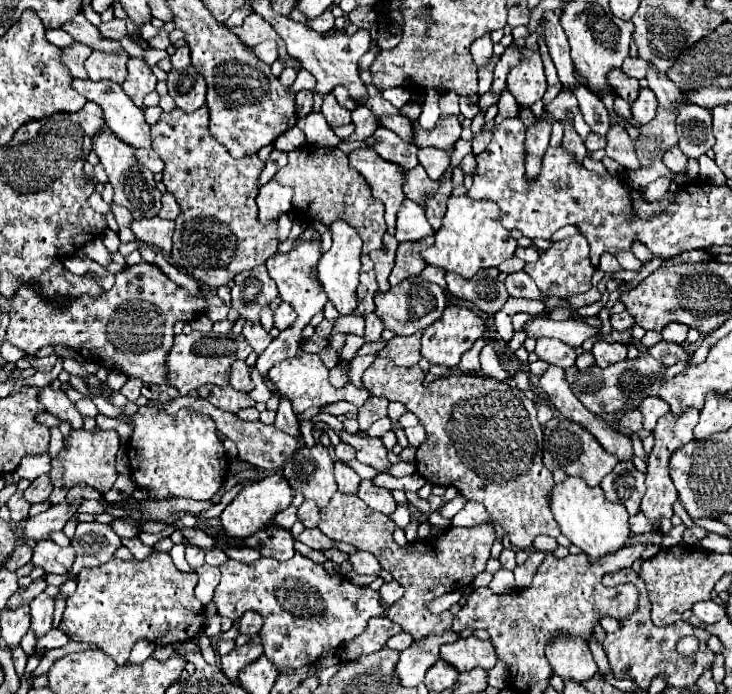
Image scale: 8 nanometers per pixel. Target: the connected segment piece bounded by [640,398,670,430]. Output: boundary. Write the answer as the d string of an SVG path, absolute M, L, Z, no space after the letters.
M644 398L644 400L640 402L640 410L642 410L642 414L644 414L644 428L646 428L646 430L654 430L658 418L664 416L670 408L664 406L664 404L660 404L660 400Z

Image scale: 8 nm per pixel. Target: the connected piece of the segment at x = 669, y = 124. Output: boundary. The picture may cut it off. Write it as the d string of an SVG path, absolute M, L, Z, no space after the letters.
M658 106L654 120L640 126L640 138L636 140L636 154L642 166L652 164L654 160L662 160L664 148L670 148L674 144L674 122L676 112Z

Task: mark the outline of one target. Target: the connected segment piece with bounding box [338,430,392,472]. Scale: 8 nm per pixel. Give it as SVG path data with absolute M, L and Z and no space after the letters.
M346 430L338 432L340 440L350 444L356 450L356 458L362 464L368 464L380 472L386 472L392 464L386 458L386 446L382 444L380 438L370 438L370 436L358 436L358 434L350 434Z

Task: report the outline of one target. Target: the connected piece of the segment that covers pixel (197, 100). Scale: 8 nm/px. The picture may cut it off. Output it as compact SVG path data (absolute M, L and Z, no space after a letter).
M194 66L186 70L172 70L168 74L168 94L174 98L176 106L184 112L198 110L206 102L206 82Z

